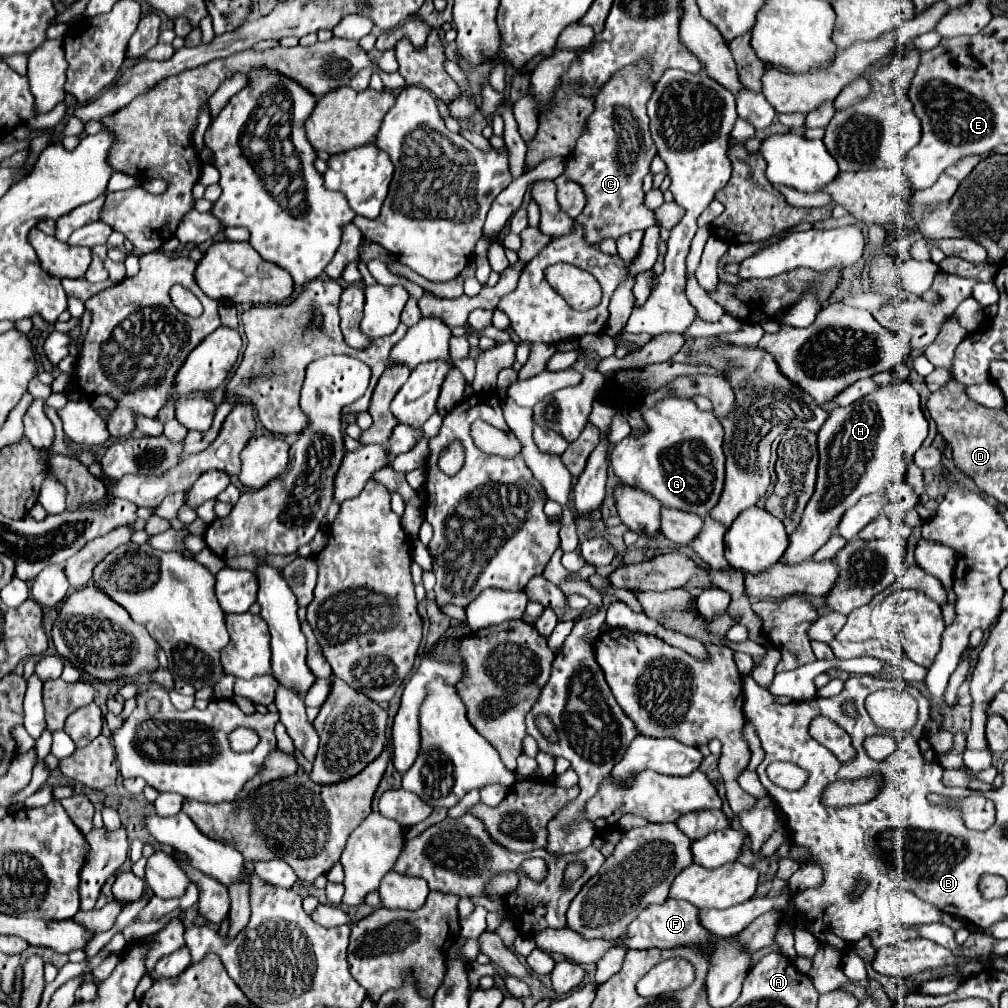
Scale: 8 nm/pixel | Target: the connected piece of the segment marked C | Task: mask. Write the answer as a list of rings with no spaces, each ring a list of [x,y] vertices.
[[[641,60],[623,68],[619,76],[611,76],[595,98],[595,112],[587,120],[585,134],[577,140],[575,152],[567,158],[565,176],[579,182],[587,192],[587,208],[577,216],[577,222],[587,232],[591,244],[597,244],[601,238],[617,240],[631,230],[645,230],[657,224],[655,212],[647,210],[643,204],[641,190],[643,178],[649,174],[649,164],[657,154],[645,110],[653,92],[647,70],[651,70],[651,66]]]

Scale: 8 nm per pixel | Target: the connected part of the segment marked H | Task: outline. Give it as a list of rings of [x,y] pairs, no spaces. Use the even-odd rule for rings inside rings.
[[[893,378],[891,384],[879,386],[857,402],[831,410],[819,430],[817,488],[803,512],[799,528],[791,534],[791,548],[787,548],[787,556],[781,562],[799,564],[809,560],[833,536],[843,514],[855,506],[861,496],[879,492],[895,476],[905,480],[907,468],[913,464],[913,456],[927,434],[929,424],[921,412],[919,394],[907,380]]]

